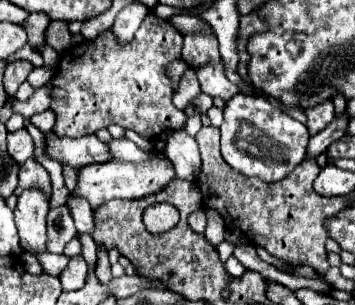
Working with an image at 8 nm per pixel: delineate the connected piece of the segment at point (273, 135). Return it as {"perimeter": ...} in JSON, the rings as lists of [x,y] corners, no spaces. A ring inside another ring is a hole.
{"perimeter":[[[240,94],[228,100],[220,132],[224,160],[244,176],[256,176],[264,182],[282,180],[288,172],[292,172],[292,168],[304,160],[310,138],[302,122],[294,120],[258,94]]]}

